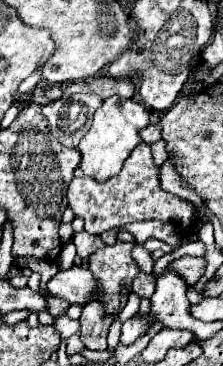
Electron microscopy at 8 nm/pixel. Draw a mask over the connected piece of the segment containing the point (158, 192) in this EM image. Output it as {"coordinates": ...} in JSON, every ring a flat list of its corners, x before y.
{"coordinates":[[140,142,132,154,124,160,124,166,120,174,114,178,108,178,106,182,96,182,88,176,72,178,68,186,68,206,72,208,74,216,84,218,84,230,90,234,100,234,110,228,118,228,130,222,140,220,164,220,164,222,176,222,182,232,188,232,194,228,194,206,170,192,164,192,160,188,158,178,158,164,154,162,154,156,150,152,150,144]]}

